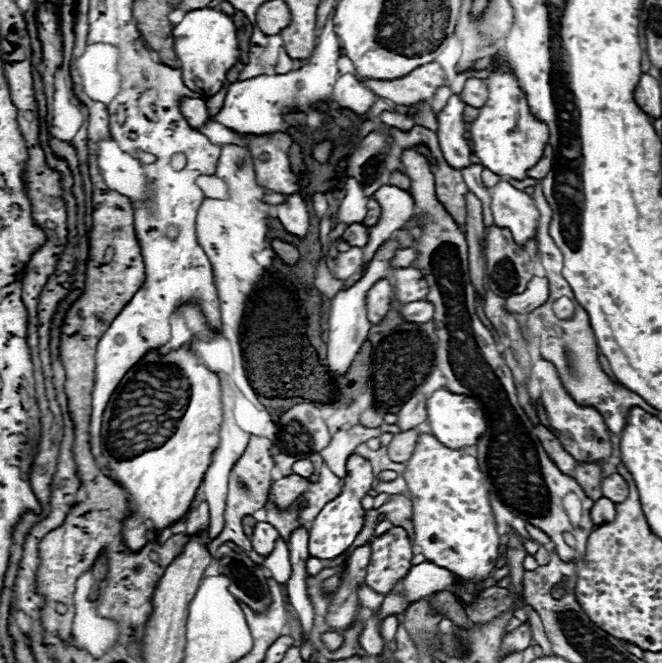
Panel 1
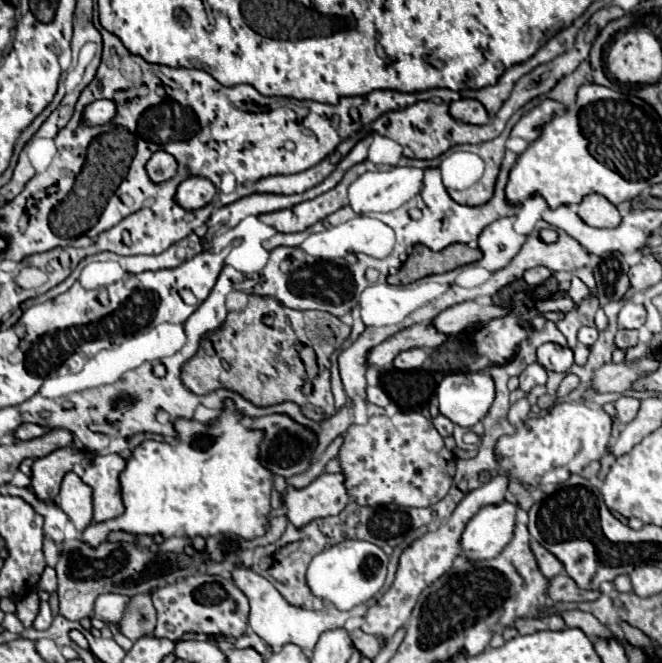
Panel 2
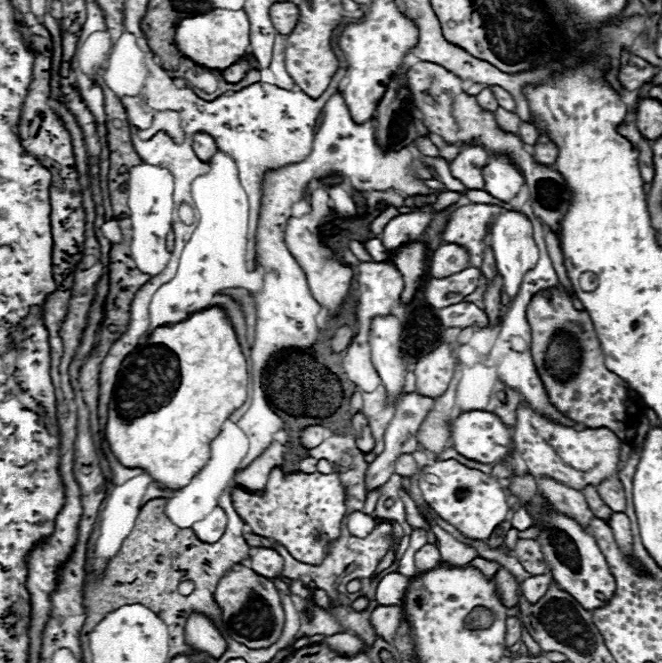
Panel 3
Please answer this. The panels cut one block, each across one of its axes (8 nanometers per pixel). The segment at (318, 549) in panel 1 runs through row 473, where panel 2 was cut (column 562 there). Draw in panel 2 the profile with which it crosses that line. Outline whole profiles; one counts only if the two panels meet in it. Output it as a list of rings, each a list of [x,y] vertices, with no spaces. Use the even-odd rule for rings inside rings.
[[[550,342],[542,344],[536,350],[536,356],[538,356],[538,364],[542,364],[546,370],[552,370],[552,372],[568,372],[568,368],[574,362],[574,354],[570,348],[550,344]]]

